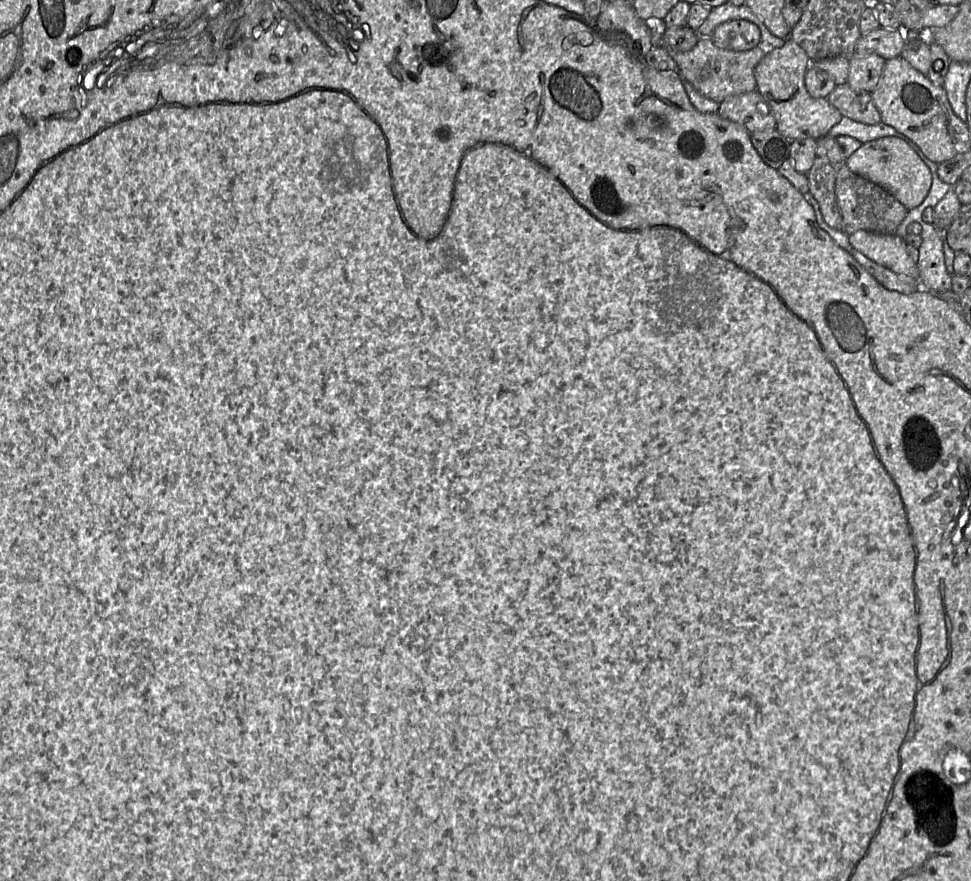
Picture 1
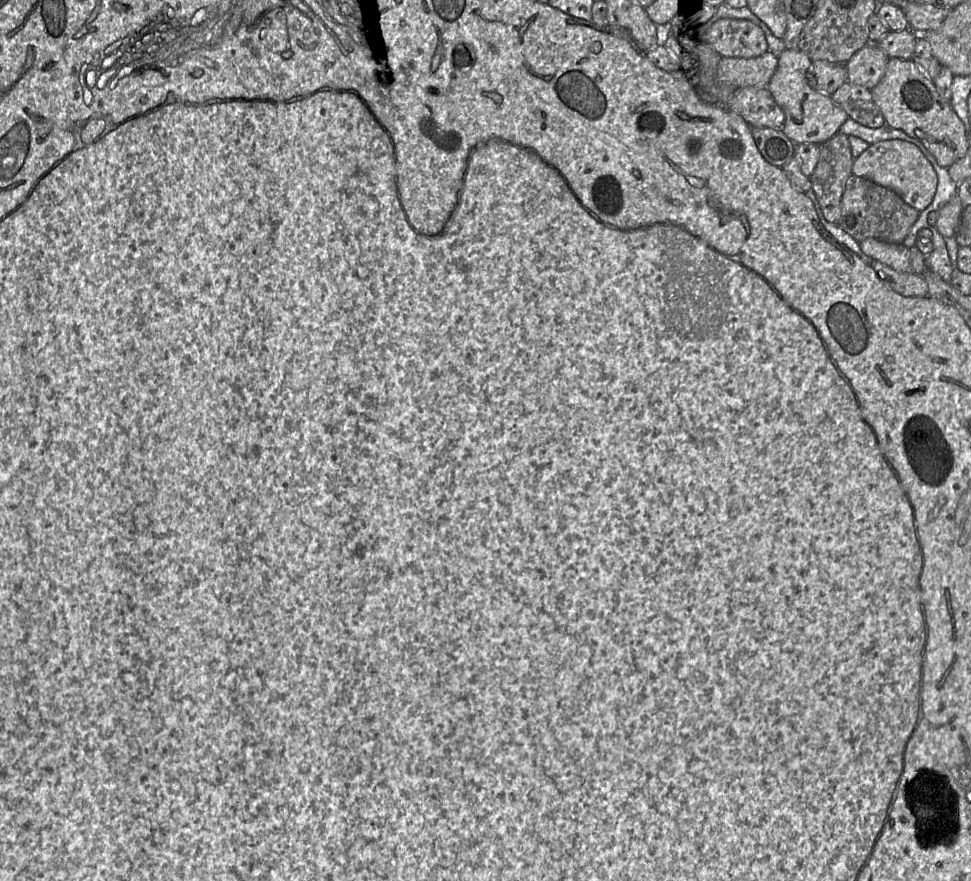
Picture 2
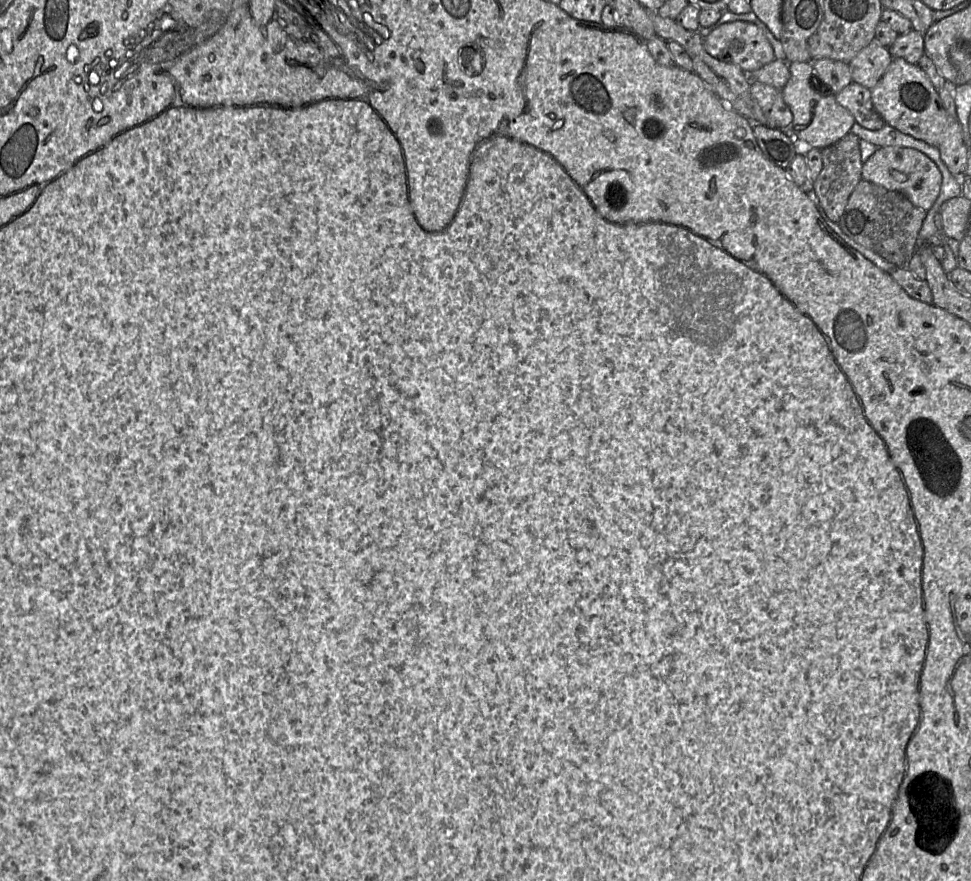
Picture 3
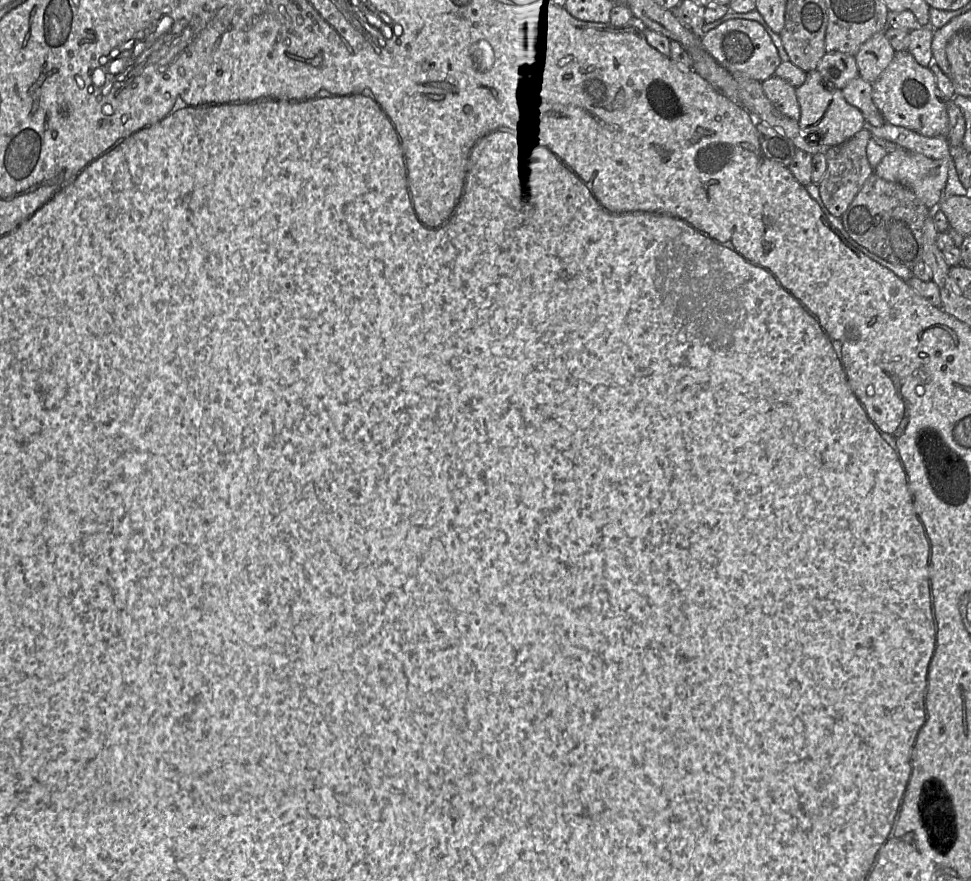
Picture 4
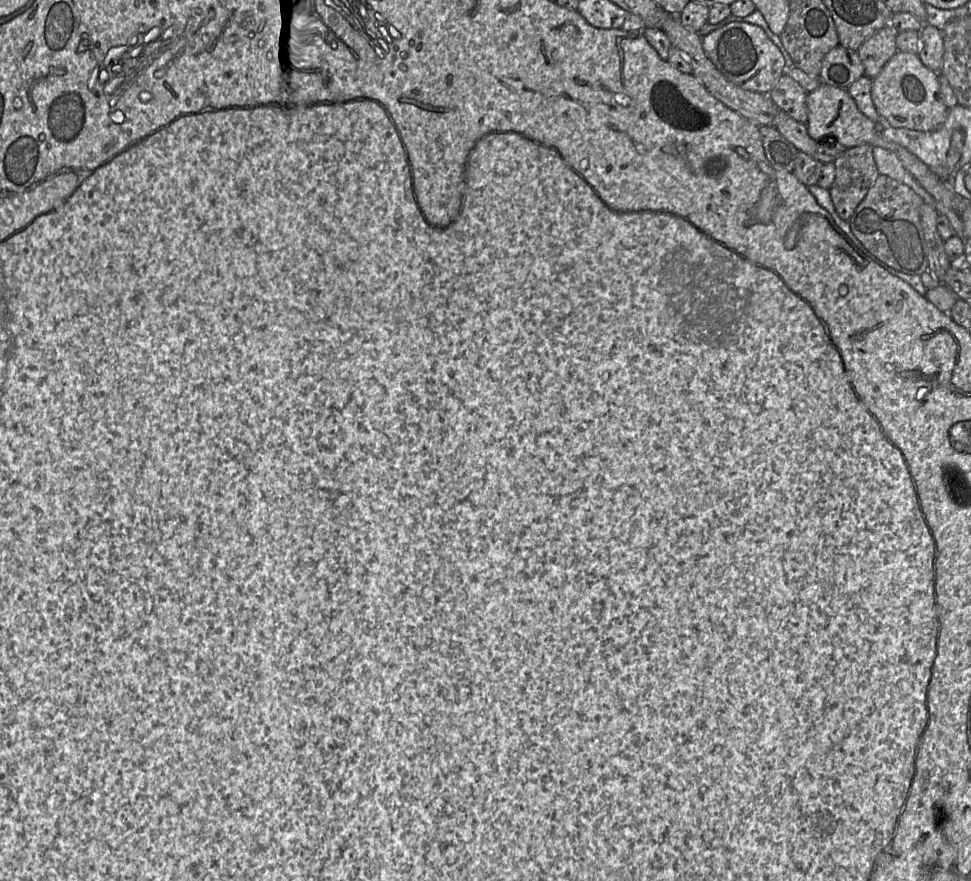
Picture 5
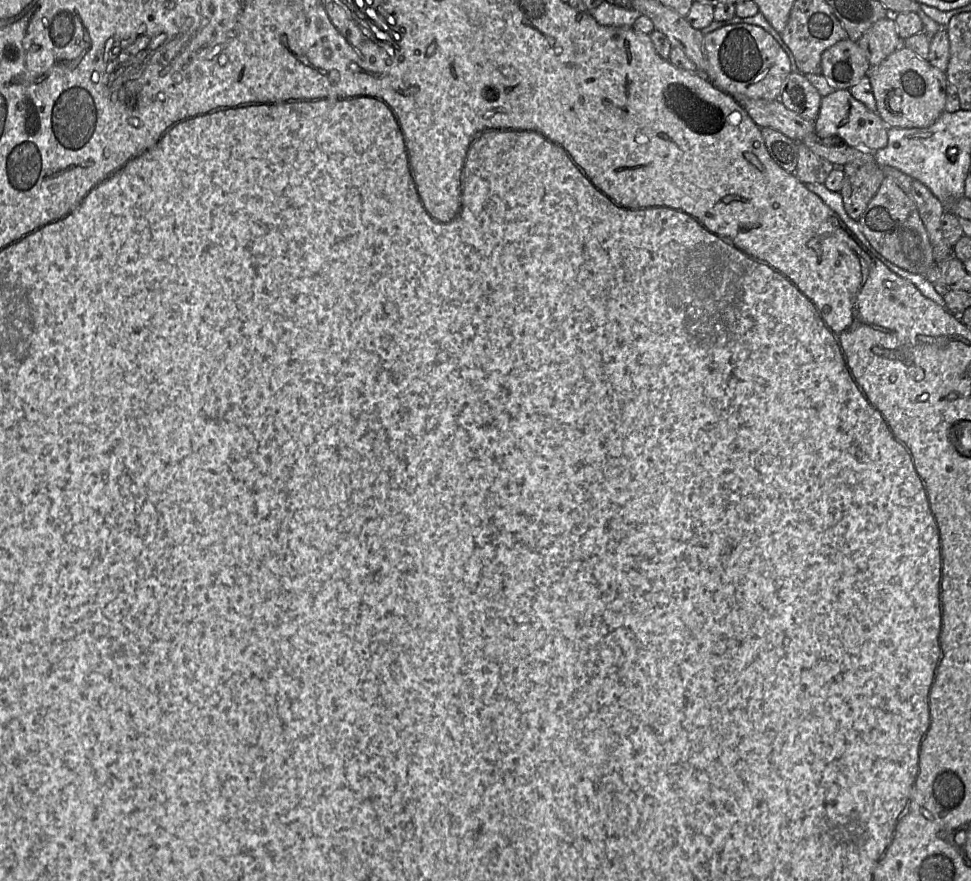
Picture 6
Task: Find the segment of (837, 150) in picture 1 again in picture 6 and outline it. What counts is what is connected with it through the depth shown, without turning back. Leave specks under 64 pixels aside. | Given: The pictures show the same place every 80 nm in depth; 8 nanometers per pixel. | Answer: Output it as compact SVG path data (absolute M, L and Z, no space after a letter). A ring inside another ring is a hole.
M876 162L866 165L848 163L841 168L844 182L840 194L844 207L848 215L858 222L885 176Z

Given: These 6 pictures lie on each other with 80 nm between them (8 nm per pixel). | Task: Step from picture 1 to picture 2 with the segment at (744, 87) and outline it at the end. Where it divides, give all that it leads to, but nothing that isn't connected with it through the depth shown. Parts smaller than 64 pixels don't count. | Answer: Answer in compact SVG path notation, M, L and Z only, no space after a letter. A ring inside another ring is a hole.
M771 51L754 58L723 57L716 62L716 78L722 84L735 87L767 88L778 65L778 58Z

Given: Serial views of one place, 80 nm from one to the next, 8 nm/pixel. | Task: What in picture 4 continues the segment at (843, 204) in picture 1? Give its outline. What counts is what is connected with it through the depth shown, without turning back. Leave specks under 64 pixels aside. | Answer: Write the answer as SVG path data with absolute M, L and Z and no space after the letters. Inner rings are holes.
M872 174L842 215L841 221L856 243L894 265L911 270L923 261L923 226L930 214L912 190Z

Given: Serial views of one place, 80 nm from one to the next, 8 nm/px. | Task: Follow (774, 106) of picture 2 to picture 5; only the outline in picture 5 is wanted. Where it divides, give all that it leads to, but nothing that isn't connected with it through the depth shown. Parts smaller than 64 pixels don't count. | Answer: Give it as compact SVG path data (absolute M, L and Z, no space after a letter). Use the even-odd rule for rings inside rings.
M783 75L768 93L777 107L797 122L806 124L808 92L794 79Z

